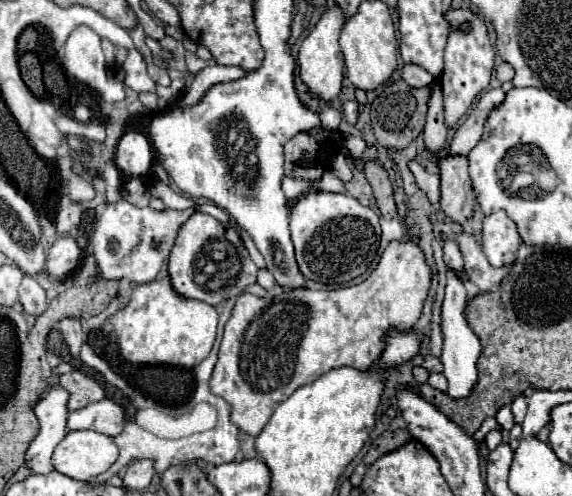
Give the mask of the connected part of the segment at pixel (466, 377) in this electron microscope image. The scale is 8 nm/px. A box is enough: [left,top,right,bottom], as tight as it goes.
[442,270,482,400]

